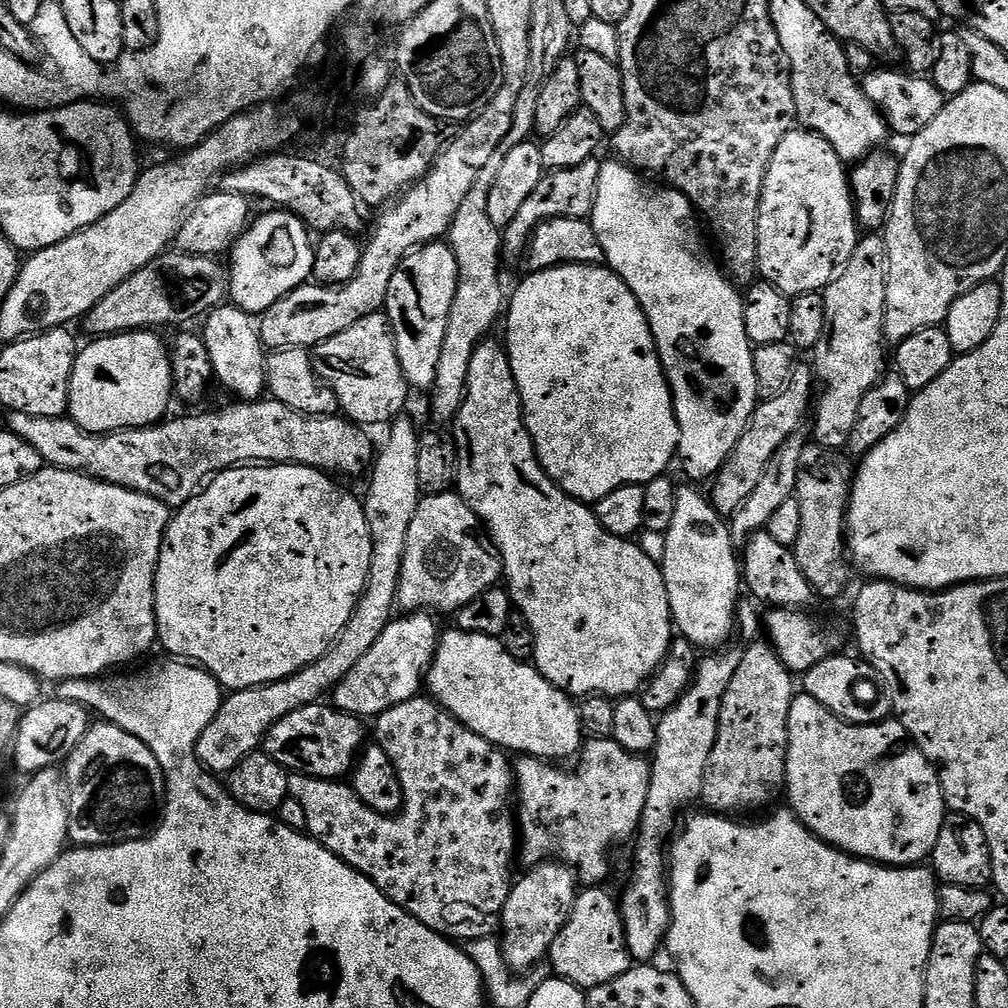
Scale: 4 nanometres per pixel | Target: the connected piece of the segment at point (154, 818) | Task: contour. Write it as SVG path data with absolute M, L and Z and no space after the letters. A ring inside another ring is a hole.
M96 723L89 727L82 742L78 742L78 746L68 755L62 772L68 802L68 838L73 845L81 848L142 840L153 831L164 807L164 772L158 766L155 751L120 724Z

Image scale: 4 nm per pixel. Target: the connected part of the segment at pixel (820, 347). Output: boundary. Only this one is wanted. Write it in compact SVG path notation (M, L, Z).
M868 234L861 239L854 250L850 262L840 271L840 277L831 280L822 295L826 302L826 330L814 349L816 364L814 372L825 384L824 393L819 393L818 403L814 408L816 421L812 424L811 435L815 443L822 448L844 450L848 447L848 439L858 422L858 410L862 406L862 398L866 398L869 390L885 375L884 369L884 312L886 306L886 286L888 285L888 251L883 235Z

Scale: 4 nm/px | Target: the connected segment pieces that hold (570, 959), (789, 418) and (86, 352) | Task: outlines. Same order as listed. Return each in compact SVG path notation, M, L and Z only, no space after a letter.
M588 886L577 891L570 918L566 926L562 926L558 938L554 938L546 957L559 979L585 990L614 982L614 978L626 974L634 964L626 942L620 905L617 897L612 897L606 889Z
M804 362L797 363L794 378L790 378L790 386L786 386L784 393L778 394L778 398L760 400L757 403L751 422L746 426L742 438L738 438L734 450L728 455L728 461L720 469L711 485L713 488L712 492L710 491L710 499L721 516L730 518L738 509L744 507L746 498L754 494L762 474L766 474L766 466L770 458L774 458L778 446L782 446L782 442L786 442L790 434L801 431L800 423L803 422L807 412L809 415L814 404L812 380L814 384L813 369L809 365L807 368Z
M152 330L142 332L119 332L116 336L101 336L88 342L88 345L81 347L76 353L72 381L70 382L70 398L68 399L67 415L78 426L82 426L88 432L119 432L122 428L151 428L159 424L169 415L168 403L174 400L174 381L172 379L172 358L167 343L159 340L157 333Z

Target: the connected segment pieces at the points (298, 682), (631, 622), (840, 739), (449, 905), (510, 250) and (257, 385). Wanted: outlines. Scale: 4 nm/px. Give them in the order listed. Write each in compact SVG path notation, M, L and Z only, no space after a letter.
M401 414L387 429L388 441L379 445L370 468L372 481L368 484L368 497L363 497L366 526L370 526L372 561L370 574L356 604L350 622L342 634L310 666L298 670L285 680L273 684L263 684L253 688L237 688L223 697L218 714L202 730L196 743L196 757L200 765L213 774L227 774L240 765L251 752L263 745L266 734L274 722L282 722L286 714L302 710L302 706L319 704L324 696L331 693L358 666L361 658L374 647L374 642L382 638L382 630L393 620L398 608L398 582L402 574L402 558L406 554L406 534L410 534L410 522L414 522L414 510L418 510L422 499L418 482L418 450L420 449L421 429L416 428L408 414Z
M486 338L481 344L474 350L474 358L470 360L470 374L468 375L468 389L464 395L464 401L462 406L458 410L454 421L454 435L456 437L456 449L458 450L458 474L456 475L456 488L458 494L463 500L474 509L477 516L480 517L481 525L486 529L487 535L490 537L491 543L494 545L497 552L500 554L500 563L502 565L502 576L506 581L506 591L509 596L512 597L512 603L515 611L526 618L526 622L530 626L530 630L534 630L534 654L532 660L534 666L540 673L548 679L552 685L556 688L562 689L563 692L568 693L573 698L587 698L590 696L607 696L609 698L632 698L637 695L647 684L649 678L659 670L660 665L664 663L664 660L668 657L668 647L672 645L674 639L674 621L672 618L672 611L670 610L670 598L666 594L666 582L664 581L664 569L657 561L646 558L646 554L641 550L639 543L633 542L631 539L623 536L611 536L604 527L598 522L595 511L587 503L575 500L572 496L568 496L564 493L559 486L556 485L548 475L544 473L544 468L541 466L540 461L536 459L536 447L534 442L530 438L528 433L528 427L524 425L524 407L520 401L520 395L518 394L518 382L514 378L514 370L510 366L510 358L508 357L505 345L500 344L493 338Z
M803 694L795 696L790 706L788 761L786 762L786 800L787 796L789 802L792 803L789 805L791 811L795 812L796 818L808 827L819 840L832 845L833 848L840 849L841 852L848 853L850 856L885 866L916 866L927 861L938 842L938 834L942 830L946 815L939 771L932 767L931 762L924 757L919 746L908 737L908 732L902 727L899 720L889 718L883 724L848 724L846 721L838 719L830 710L826 710L826 706L814 702L814 698Z
M427 695L416 696L410 702L402 702L402 706L394 706L386 710L381 716L375 717L374 724L380 732L385 732L388 736L393 736L396 740L404 740L404 752L408 756L421 756L424 760L432 760L429 764L408 764L403 765L402 779L404 781L404 811L396 813L394 816L383 816L378 814L362 798L356 796L356 791L347 783L335 780L319 780L316 776L302 776L292 774L288 777L288 794L293 800L297 800L302 805L302 811L306 813L307 835L311 836L325 848L330 850L342 862L346 862L356 872L361 872L390 902L394 902L398 907L405 910L418 922L422 922L430 930L434 930L439 936L447 936L453 942L467 942L496 936L502 928L502 917L506 898L510 894L514 883L512 876L512 859L515 861L518 856L518 821L514 815L514 764L501 749L495 744L491 744L486 738L474 734L474 730L464 727L458 718L454 718L441 704Z
M593 158L582 162L582 166L574 166L574 170L561 172L548 172L538 182L534 194L526 198L526 203L519 208L518 215L502 230L500 250L505 265L516 264L525 259L528 243L536 232L536 227L542 222L550 222L554 218L574 218L575 220L588 220L594 210L594 198L598 190L598 174L601 161Z
M221 306L213 308L207 316L203 317L202 335L206 351L210 353L210 362L214 366L214 374L218 384L228 392L233 392L233 397L244 402L261 399L265 395L268 379L266 378L266 349L260 340L260 329L257 321L249 313L235 306Z

